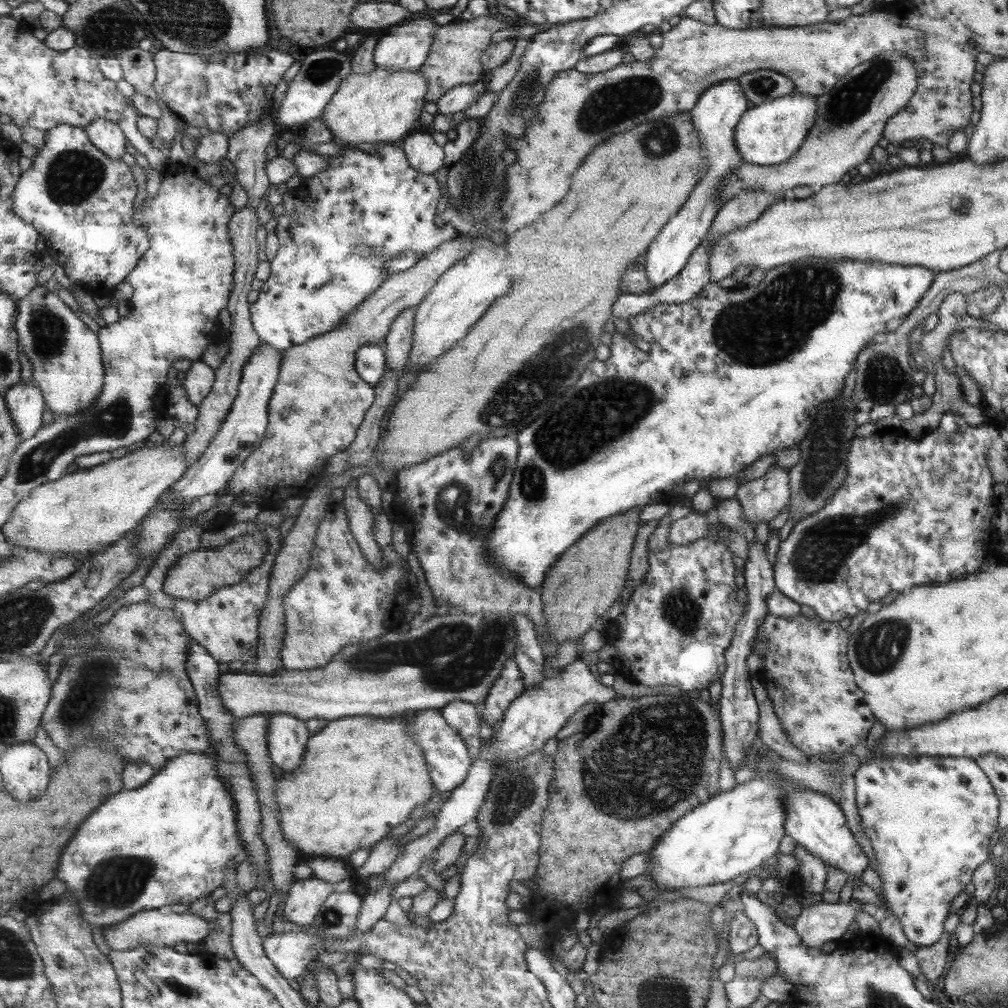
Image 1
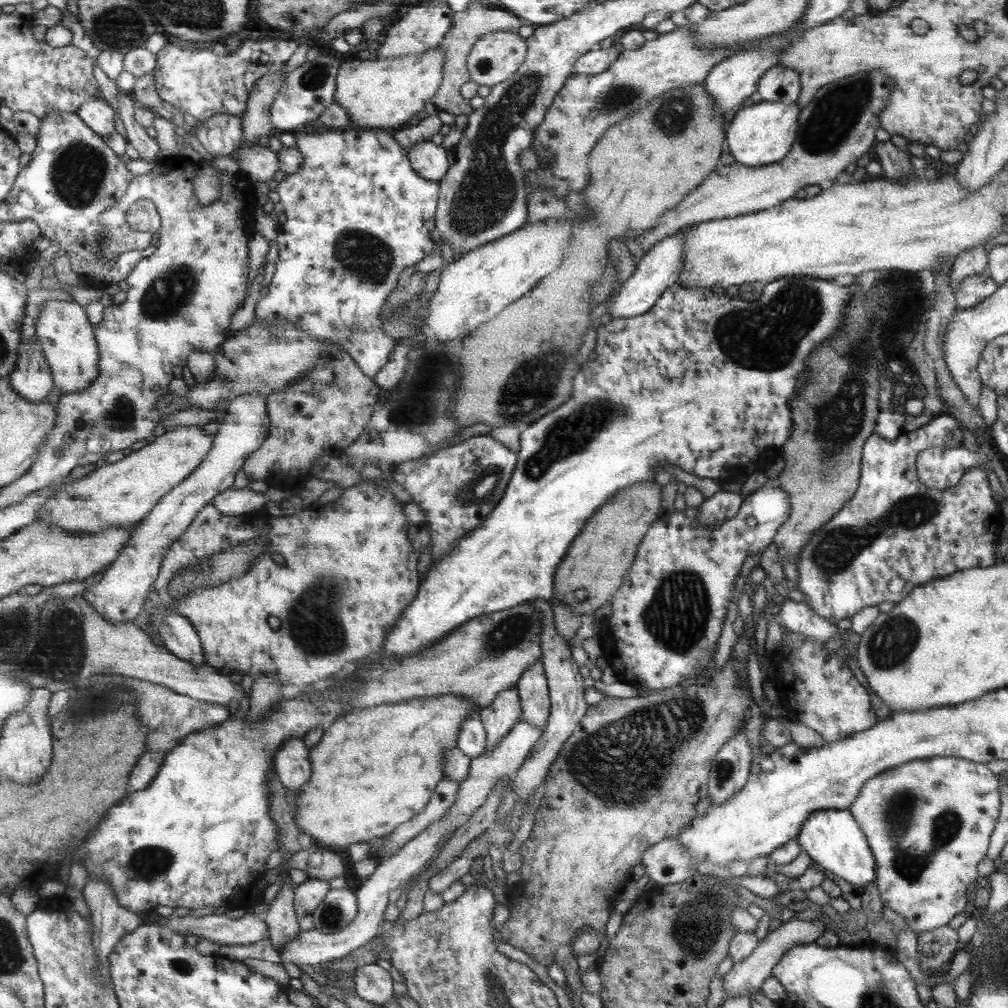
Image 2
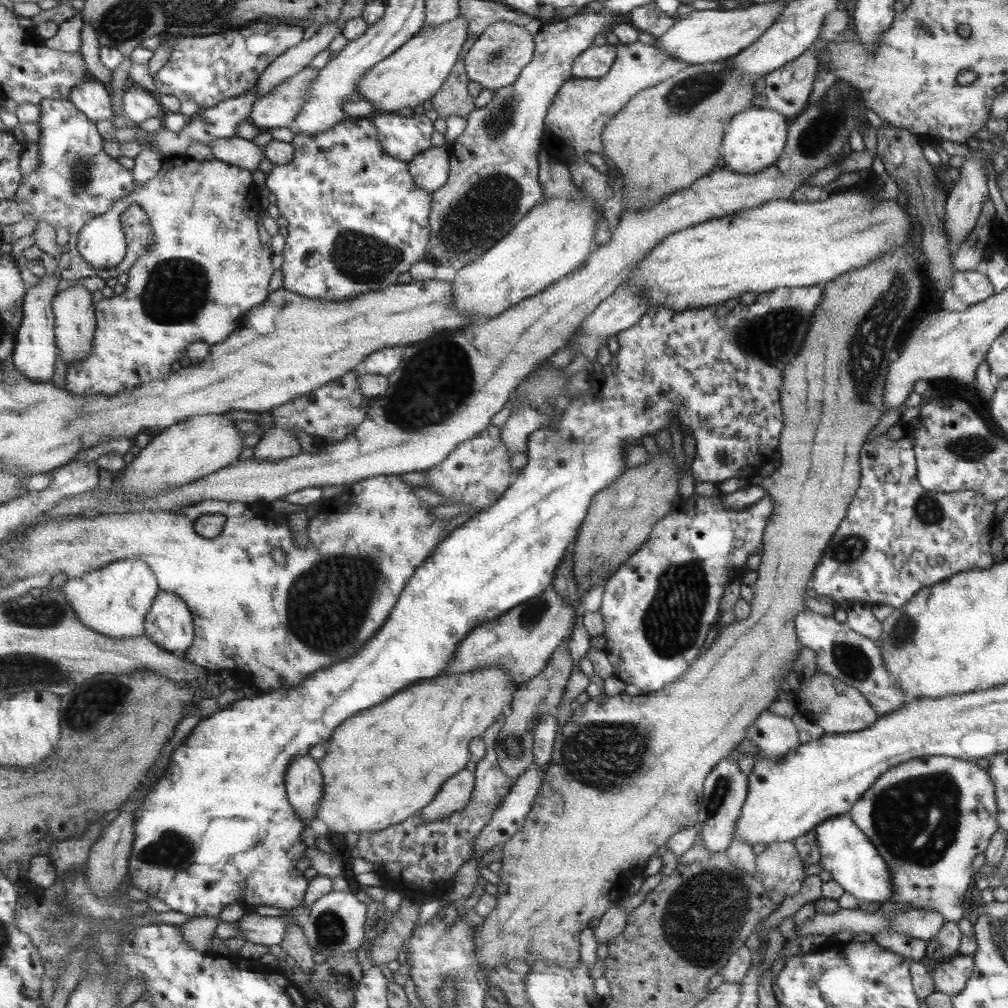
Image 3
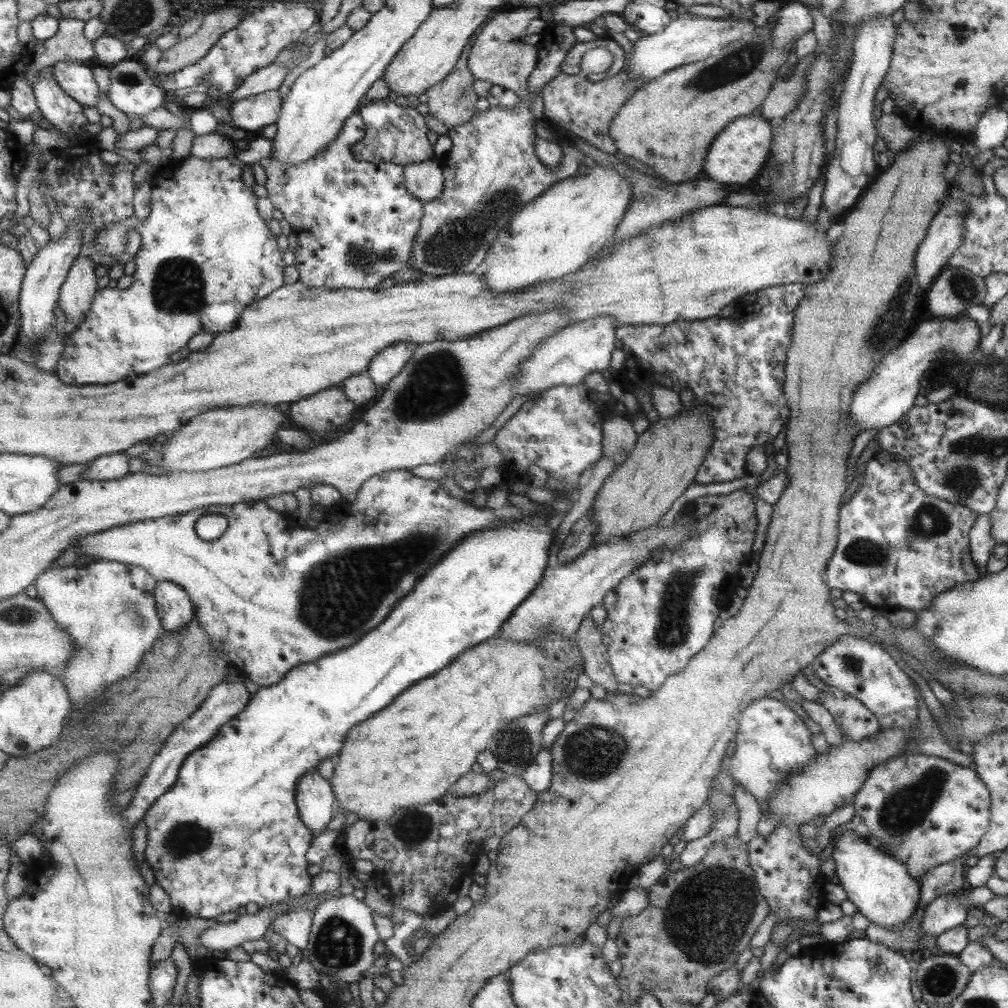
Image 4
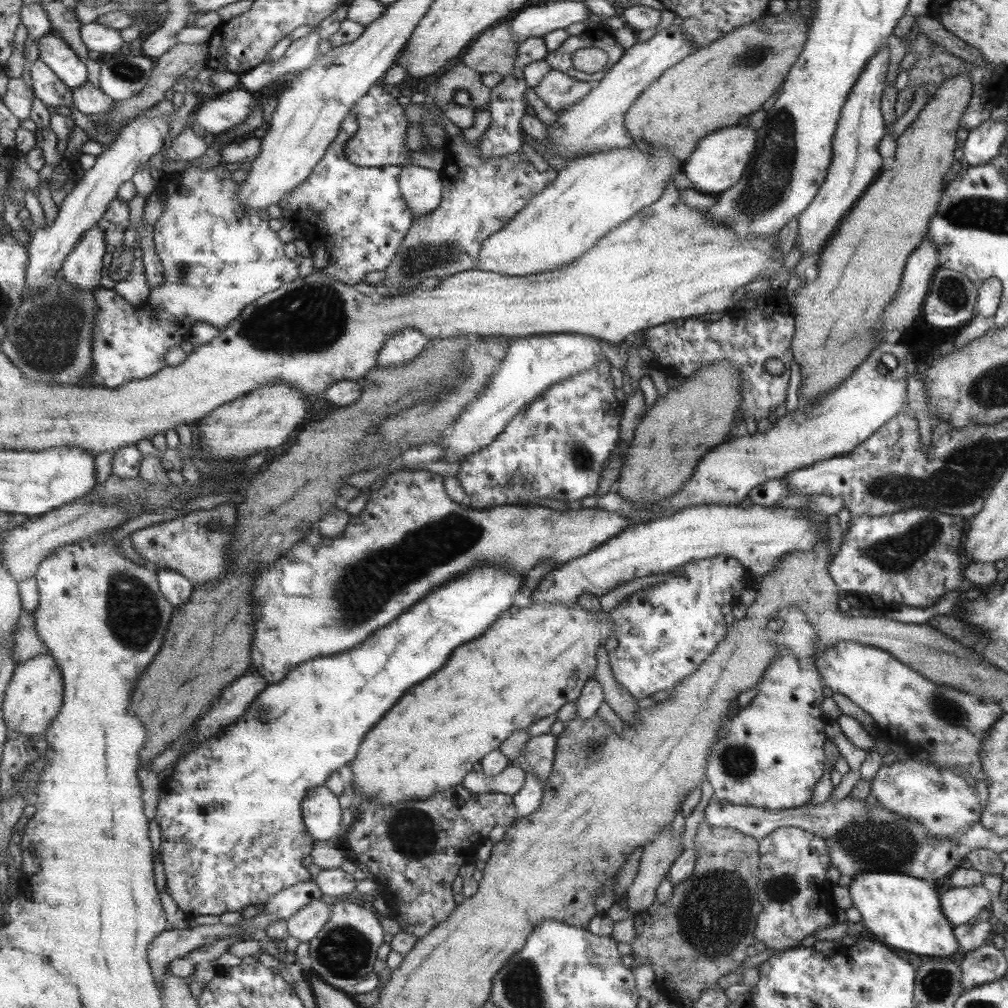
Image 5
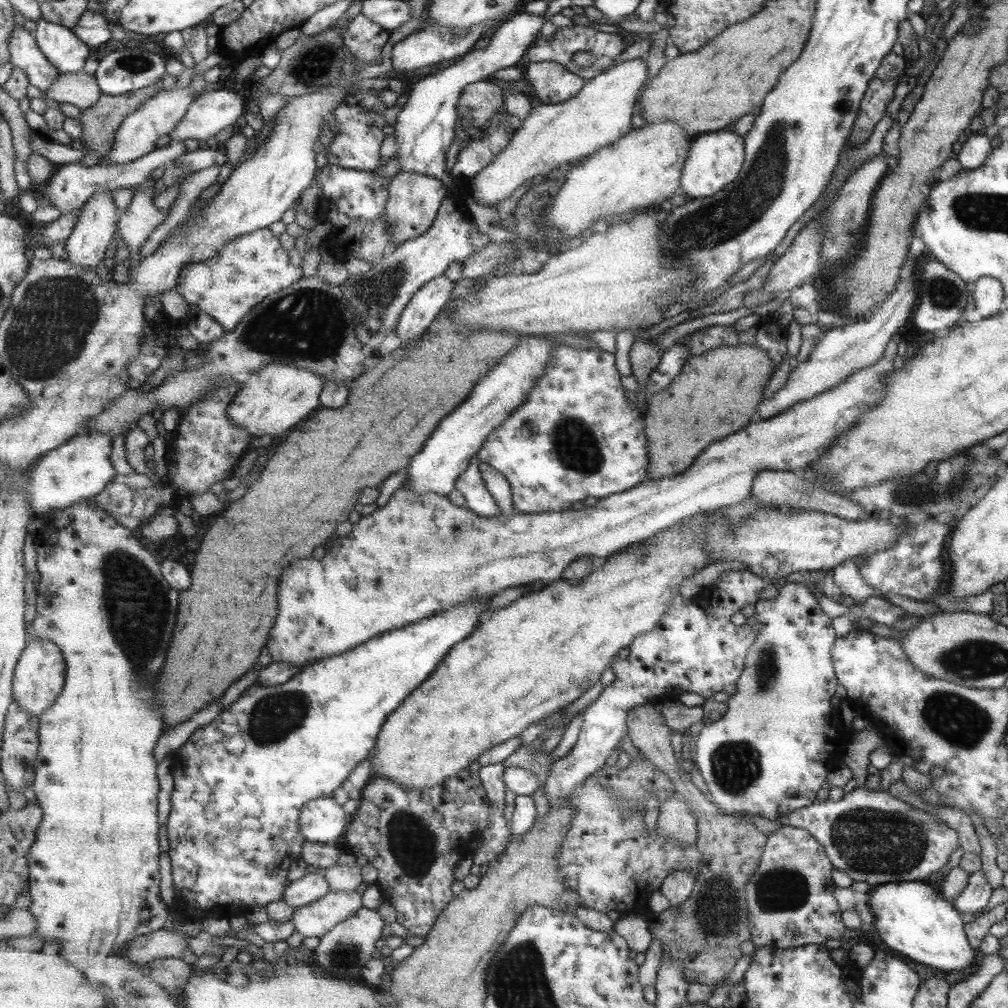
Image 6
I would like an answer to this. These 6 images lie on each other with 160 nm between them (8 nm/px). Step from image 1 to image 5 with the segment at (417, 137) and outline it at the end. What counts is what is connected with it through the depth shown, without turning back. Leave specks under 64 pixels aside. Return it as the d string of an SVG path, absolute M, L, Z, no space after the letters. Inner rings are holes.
M405 165L401 171L401 192L415 218L435 211L444 198L442 171L416 165Z

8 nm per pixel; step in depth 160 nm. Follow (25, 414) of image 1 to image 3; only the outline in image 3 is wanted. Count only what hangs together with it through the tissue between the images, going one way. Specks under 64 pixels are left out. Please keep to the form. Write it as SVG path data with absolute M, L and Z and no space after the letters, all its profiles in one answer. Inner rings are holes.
M46 273L46 275L41 278L41 282L39 284L28 289L27 297L25 297L24 319L17 337L16 351L14 352L12 362L13 364L15 364L15 368L17 368L17 370L21 370L21 373L25 374L25 377L29 377L29 380L39 380L40 382L47 382L48 380L51 380L51 378L53 378L53 374L55 374L55 370L57 370L57 360L59 360L59 354L57 354L58 344L56 339L56 313L53 311L53 300L56 299L57 294L55 288L57 288L57 282L60 279L61 275L60 278L57 280L55 279L55 277L53 277L53 274Z

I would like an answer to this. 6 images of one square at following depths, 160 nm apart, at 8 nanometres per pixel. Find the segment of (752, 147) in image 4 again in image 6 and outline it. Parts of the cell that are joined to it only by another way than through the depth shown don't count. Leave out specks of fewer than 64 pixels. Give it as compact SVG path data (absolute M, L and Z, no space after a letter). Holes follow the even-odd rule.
M723 130L696 136L689 147L680 174L680 188L687 198L700 199L715 195L723 187L737 179L744 162L744 137L733 130Z

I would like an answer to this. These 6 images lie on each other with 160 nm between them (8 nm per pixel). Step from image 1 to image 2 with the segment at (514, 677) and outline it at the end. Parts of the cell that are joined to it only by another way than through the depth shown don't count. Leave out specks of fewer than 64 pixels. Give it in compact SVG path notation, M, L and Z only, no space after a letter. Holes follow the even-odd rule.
M516 687L501 691L487 707L478 713L485 731L485 751L491 752L499 738L503 738L515 726L521 715L520 700Z

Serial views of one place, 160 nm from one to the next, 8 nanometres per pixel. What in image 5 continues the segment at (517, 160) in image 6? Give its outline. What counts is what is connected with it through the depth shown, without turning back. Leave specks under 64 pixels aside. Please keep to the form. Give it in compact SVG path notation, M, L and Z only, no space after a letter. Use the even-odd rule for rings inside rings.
M668 25L655 33L652 38L640 42L622 51L622 57L603 73L602 80L593 83L588 92L577 104L556 111L558 118L554 124L545 124L548 130L543 148L551 156L575 158L575 150L595 148L605 151L615 148L627 148L633 145L632 137L624 128L624 116L635 102L637 95L655 79L659 79L668 68L679 63L696 50L692 42L679 25Z

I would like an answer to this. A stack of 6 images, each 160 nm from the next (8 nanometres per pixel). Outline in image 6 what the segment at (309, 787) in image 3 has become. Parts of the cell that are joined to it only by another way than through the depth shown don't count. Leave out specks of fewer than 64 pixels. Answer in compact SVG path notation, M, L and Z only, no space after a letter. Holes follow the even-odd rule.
M331 798L310 800L300 816L301 832L309 842L336 844L348 831L347 814L343 806Z

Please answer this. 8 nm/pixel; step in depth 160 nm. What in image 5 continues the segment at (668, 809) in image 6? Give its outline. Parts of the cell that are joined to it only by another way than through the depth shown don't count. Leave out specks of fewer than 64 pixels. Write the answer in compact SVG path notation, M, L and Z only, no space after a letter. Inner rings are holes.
M671 827L666 828L658 835L656 840L649 842L649 844L643 848L643 853L641 854L641 858L639 858L636 876L624 894L629 913L645 910L654 903L655 888L659 886L659 882L663 880L663 877L667 874L675 858L677 858L685 848L685 846L679 842L682 835L680 835L678 839L671 839L670 830Z

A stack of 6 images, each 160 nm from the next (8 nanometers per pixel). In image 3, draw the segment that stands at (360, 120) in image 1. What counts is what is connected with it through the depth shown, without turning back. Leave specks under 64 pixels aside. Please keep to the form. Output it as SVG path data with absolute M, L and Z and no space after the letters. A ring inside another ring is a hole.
M460 15L448 23L427 26L389 58L370 68L357 83L356 92L363 94L378 113L401 112L403 108L417 108L433 100L454 64L461 61L460 50L467 36L468 23Z

